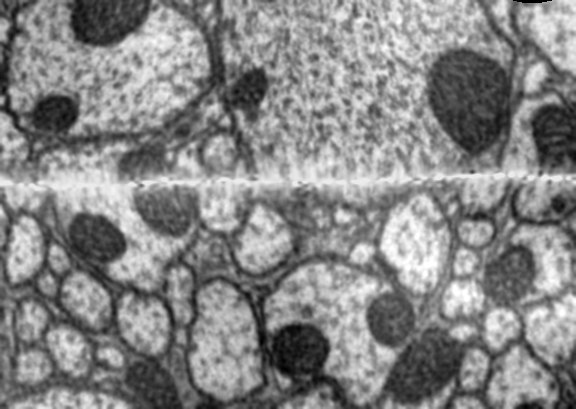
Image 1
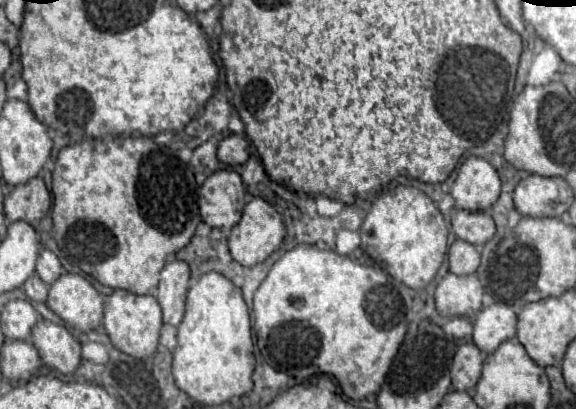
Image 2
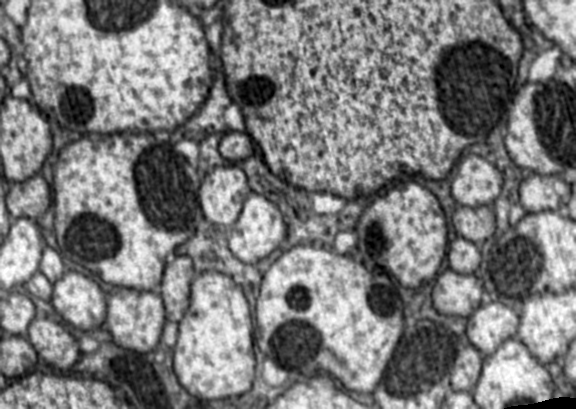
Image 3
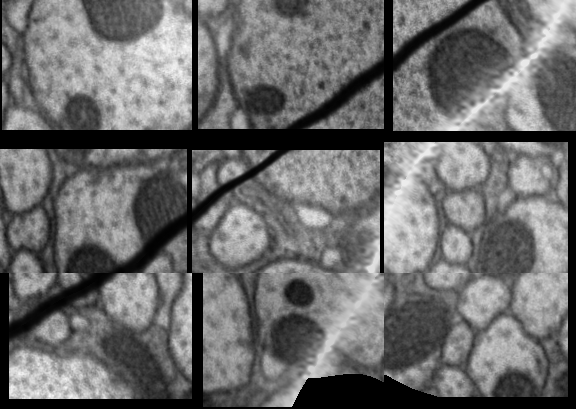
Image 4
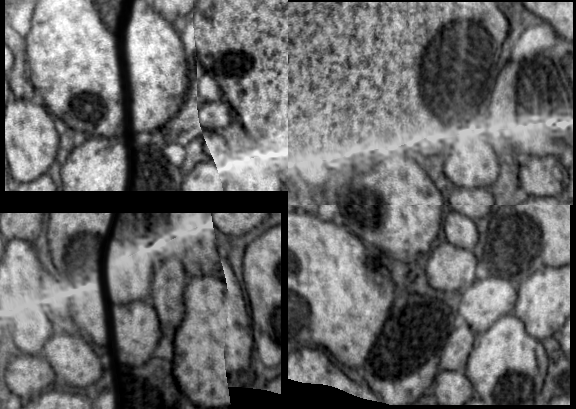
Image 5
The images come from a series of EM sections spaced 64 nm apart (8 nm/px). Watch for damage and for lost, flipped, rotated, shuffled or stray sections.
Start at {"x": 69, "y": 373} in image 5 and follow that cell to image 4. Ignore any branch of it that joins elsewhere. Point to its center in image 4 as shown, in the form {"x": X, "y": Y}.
{"x": 50, "y": 325}

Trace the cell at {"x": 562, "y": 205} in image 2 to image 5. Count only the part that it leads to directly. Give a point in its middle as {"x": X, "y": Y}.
{"x": 537, "y": 178}

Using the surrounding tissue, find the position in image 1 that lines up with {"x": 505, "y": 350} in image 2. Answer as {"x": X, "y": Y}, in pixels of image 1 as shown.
{"x": 514, "y": 351}

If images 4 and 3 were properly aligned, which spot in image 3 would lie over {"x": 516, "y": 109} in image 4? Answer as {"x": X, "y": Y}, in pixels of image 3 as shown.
{"x": 513, "y": 136}

